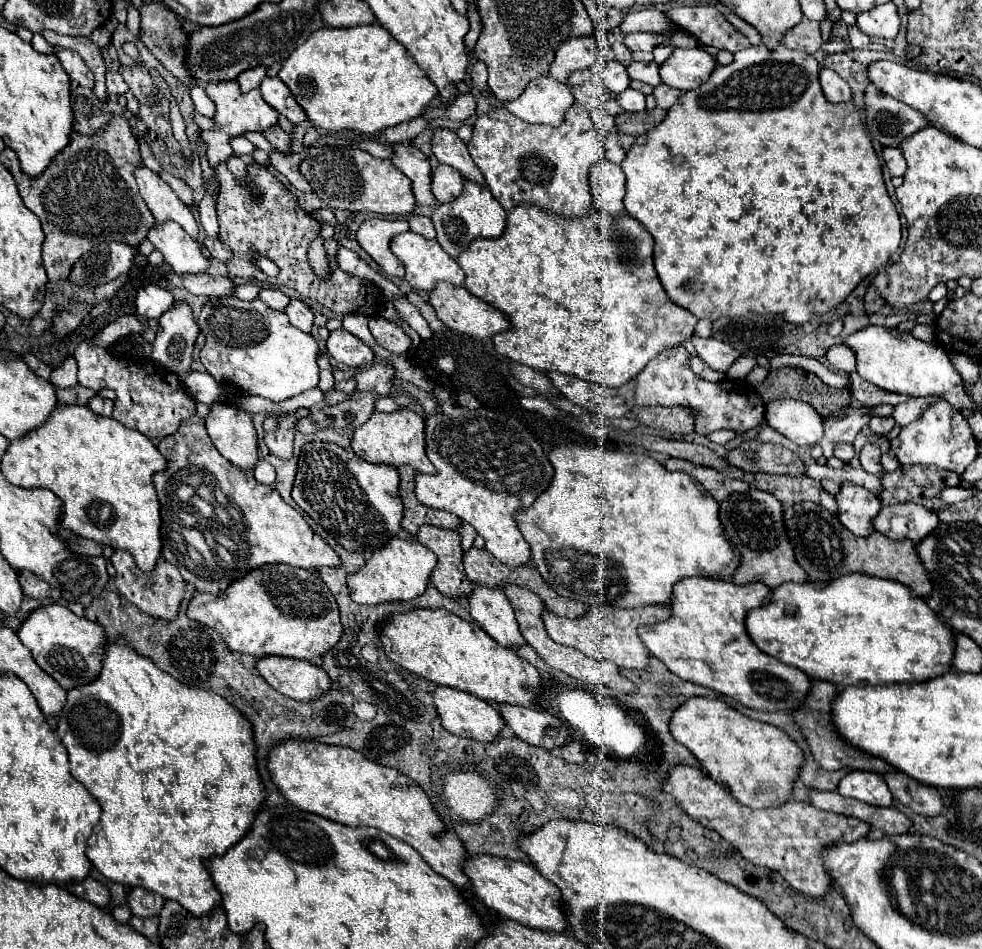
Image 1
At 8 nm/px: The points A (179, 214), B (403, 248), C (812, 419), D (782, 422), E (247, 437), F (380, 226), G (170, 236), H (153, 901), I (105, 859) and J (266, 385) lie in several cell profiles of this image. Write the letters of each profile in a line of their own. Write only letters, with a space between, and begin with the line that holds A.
A
B
C D
E
F
G
H
I
J

